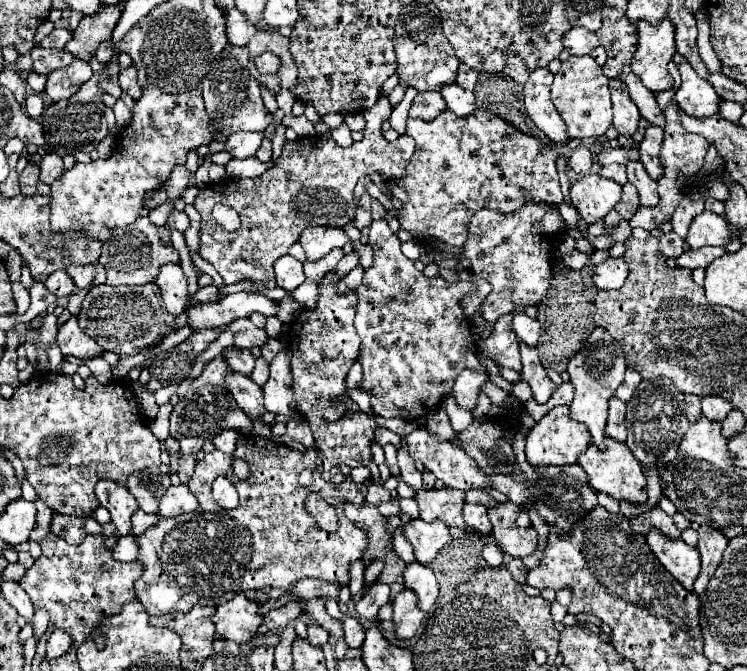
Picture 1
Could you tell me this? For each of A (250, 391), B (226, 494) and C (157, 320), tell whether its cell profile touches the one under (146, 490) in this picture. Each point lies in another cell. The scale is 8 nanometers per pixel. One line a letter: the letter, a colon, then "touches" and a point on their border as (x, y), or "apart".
A: apart
B: apart
C: apart

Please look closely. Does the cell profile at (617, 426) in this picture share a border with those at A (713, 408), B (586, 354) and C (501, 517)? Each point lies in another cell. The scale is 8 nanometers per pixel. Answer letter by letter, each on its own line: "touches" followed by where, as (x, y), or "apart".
A: apart
B: touches (607, 415)
C: apart

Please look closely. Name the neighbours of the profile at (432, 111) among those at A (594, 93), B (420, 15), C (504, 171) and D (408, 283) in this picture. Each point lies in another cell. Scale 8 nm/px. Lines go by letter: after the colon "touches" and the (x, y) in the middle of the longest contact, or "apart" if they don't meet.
A: apart
B: touches (428, 90)
C: touches (430, 119)
D: apart

